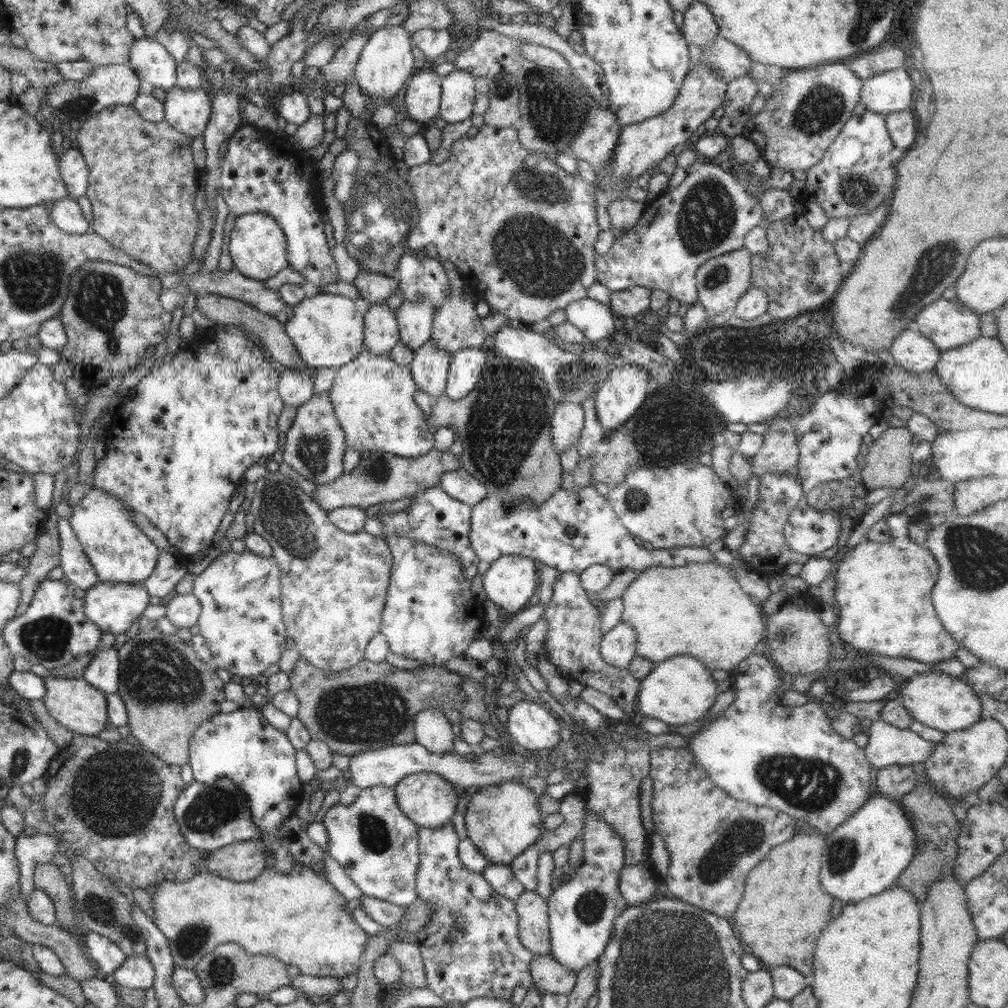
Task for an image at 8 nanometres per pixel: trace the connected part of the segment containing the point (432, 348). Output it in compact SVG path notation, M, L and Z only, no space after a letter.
M431 340L415 350L409 367L418 391L432 395L433 400L445 393L451 360L449 352L438 348Z

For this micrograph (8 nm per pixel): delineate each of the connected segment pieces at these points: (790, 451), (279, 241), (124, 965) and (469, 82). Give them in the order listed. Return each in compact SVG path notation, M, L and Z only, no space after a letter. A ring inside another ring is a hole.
M783 414L769 422L764 434L764 445L751 462L752 477L796 468L800 458L798 438L795 435L795 426L790 424L790 420L786 420L786 416Z
M254 212L237 216L234 222L234 229L230 232L229 238L228 250L233 260L234 269L241 272L244 276L248 276L254 280L266 280L289 266L286 254L286 241L288 240L286 240L281 226L269 214Z
M137 954L136 956L127 956L109 979L115 986L146 991L153 986L154 975L155 970L151 960L146 955Z
M454 69L441 82L440 118L448 123L470 119L475 103L475 78L468 72Z

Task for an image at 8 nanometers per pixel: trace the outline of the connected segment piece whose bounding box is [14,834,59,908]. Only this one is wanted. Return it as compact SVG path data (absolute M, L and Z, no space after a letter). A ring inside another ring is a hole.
M51 834L25 835L15 837L14 854L20 864L20 883L22 896L26 908L30 894L35 890L32 875L38 864L47 864L54 860L53 856L59 852L59 838Z

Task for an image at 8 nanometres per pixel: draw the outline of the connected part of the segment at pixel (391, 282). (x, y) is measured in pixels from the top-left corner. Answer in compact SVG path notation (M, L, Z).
M361 272L354 281L359 294L361 294L360 306L365 308L370 304L382 304L397 289L397 279L392 276L372 272Z

